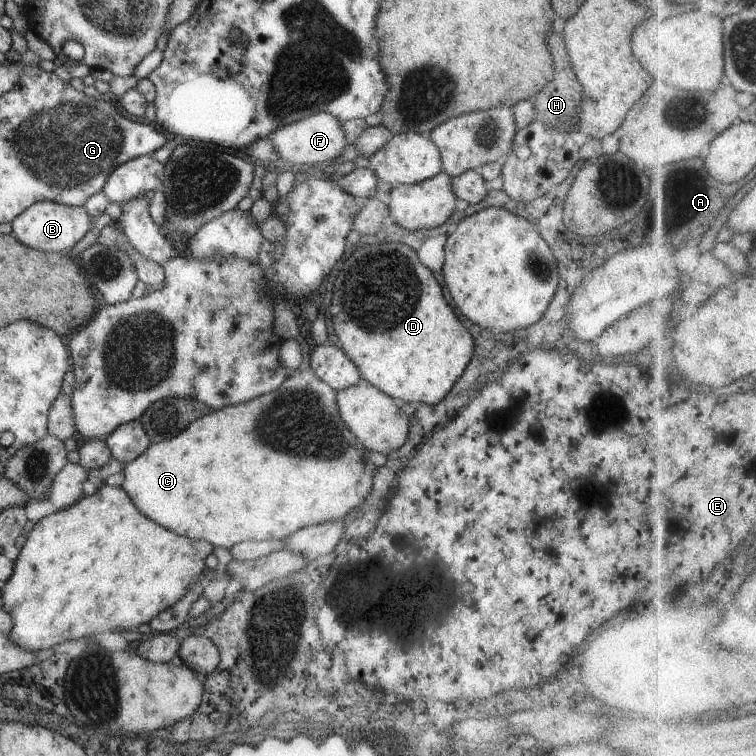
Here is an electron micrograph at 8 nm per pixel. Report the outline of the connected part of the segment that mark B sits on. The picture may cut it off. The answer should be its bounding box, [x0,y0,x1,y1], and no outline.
[11,201,94,253]

